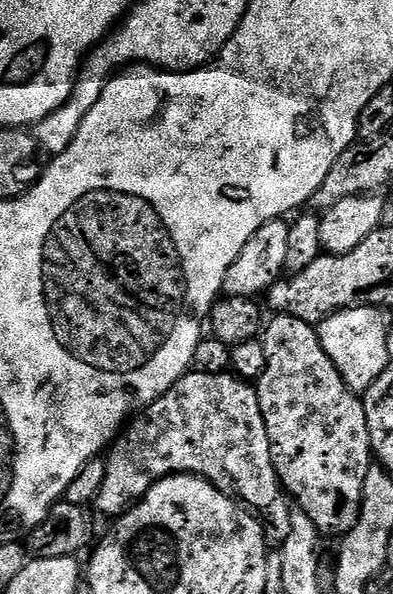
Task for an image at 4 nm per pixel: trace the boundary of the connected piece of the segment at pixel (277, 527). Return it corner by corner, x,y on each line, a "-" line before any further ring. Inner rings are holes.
186,372
166,394
161,394
151,405
128,419
115,444
108,447
108,454
109,462
104,463
105,479
95,499
95,507
105,518
112,519
134,505
160,478
168,478
170,474
196,474
247,508
264,527
265,540
270,547
280,547
291,532
293,512
273,466
273,453
256,389
246,379
232,373

